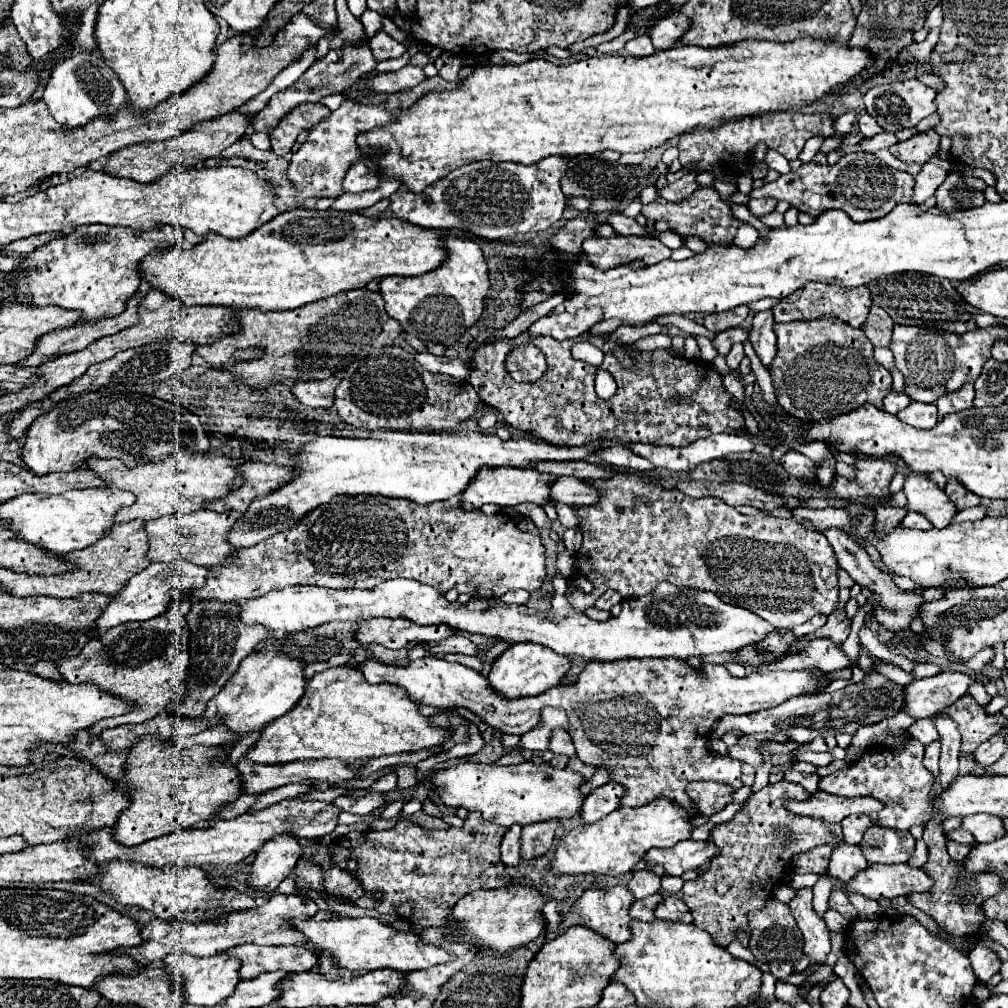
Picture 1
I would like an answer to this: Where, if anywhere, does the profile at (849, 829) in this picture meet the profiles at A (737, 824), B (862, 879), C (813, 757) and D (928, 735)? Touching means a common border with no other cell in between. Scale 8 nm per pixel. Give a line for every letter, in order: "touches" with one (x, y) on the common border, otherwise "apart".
A: touches (841, 831)
B: apart
C: apart
D: apart

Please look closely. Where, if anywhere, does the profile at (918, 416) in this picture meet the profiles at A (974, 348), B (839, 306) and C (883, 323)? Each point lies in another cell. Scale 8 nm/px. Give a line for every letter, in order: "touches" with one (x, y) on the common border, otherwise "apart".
A: touches (923, 402)
B: apart
C: apart

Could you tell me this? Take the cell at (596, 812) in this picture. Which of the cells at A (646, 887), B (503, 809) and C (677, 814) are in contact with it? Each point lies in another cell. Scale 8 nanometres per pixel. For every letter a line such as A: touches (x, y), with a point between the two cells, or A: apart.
A: apart
B: touches (581, 805)
C: touches (600, 818)

